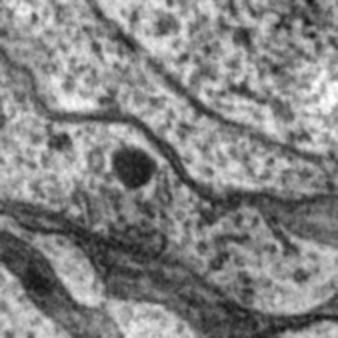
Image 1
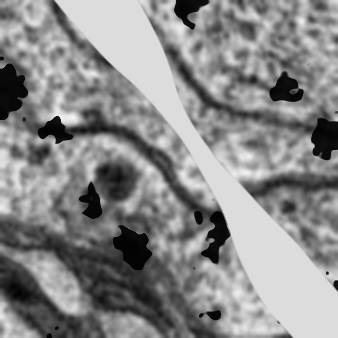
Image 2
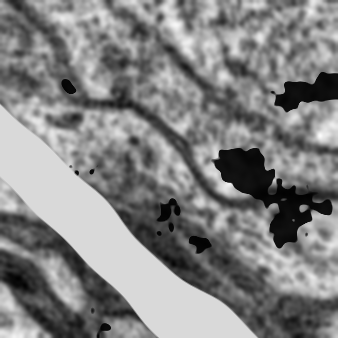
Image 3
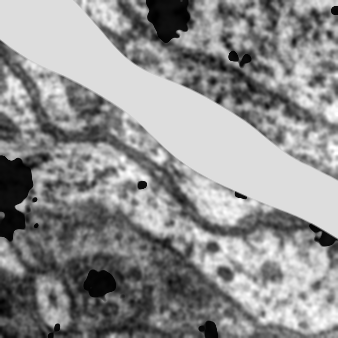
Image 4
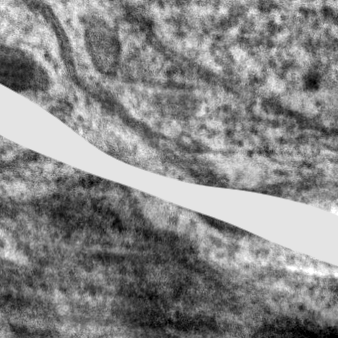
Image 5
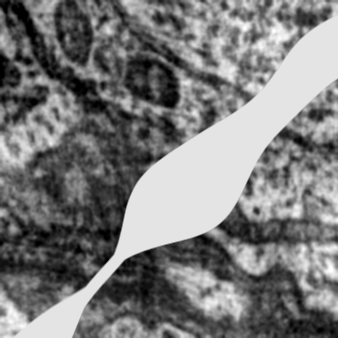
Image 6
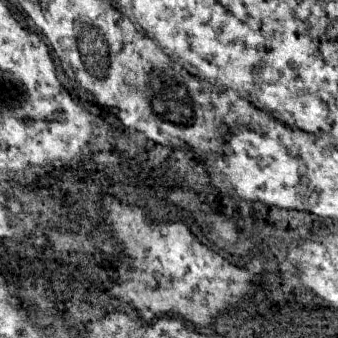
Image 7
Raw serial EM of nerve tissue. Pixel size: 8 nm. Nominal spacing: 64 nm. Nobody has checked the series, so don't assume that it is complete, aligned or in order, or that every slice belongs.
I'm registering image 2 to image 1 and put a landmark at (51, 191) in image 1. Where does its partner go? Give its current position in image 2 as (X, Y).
(28, 209)

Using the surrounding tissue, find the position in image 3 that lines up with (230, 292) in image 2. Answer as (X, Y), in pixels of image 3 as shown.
(271, 256)

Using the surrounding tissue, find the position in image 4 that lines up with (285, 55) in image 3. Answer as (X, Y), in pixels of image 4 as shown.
(287, 44)

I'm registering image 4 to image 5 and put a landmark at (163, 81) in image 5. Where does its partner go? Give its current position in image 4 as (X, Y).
(173, 67)

